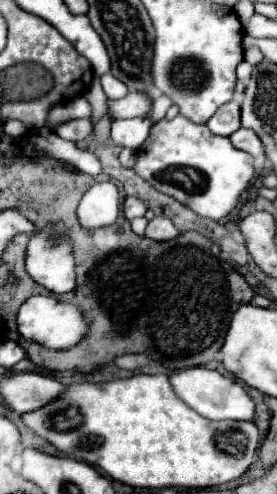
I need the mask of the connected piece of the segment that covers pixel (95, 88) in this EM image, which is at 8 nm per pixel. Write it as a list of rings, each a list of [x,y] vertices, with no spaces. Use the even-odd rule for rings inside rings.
[[[93,77],[93,83],[91,83],[89,91],[85,93],[85,97],[87,97],[87,101],[89,101],[91,107],[93,107],[93,117],[91,117],[91,121],[93,121],[93,125],[95,125],[95,123],[99,121],[99,117],[101,117],[103,113],[107,113],[107,107],[105,107],[107,97],[105,97],[105,93],[103,93],[103,87],[101,87],[101,83],[99,83],[99,77]]]

